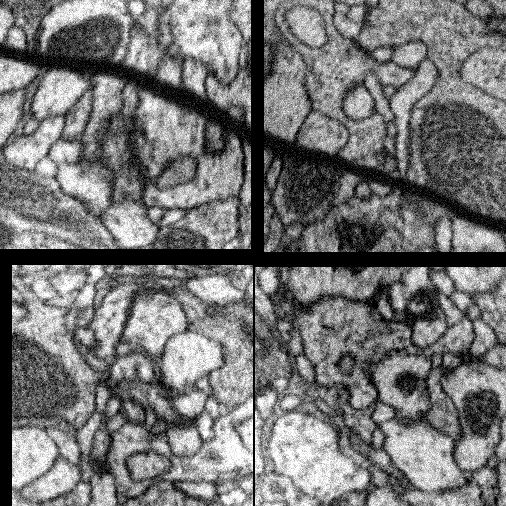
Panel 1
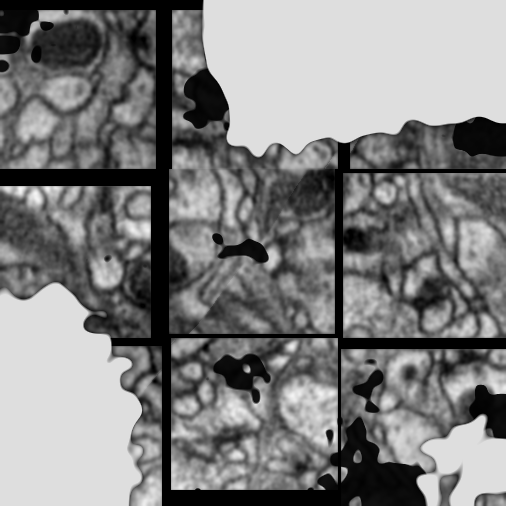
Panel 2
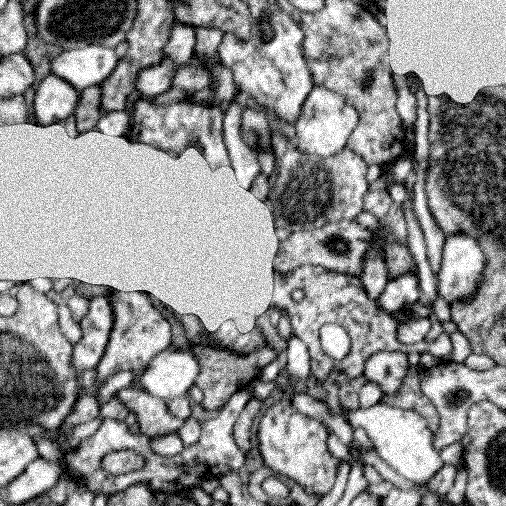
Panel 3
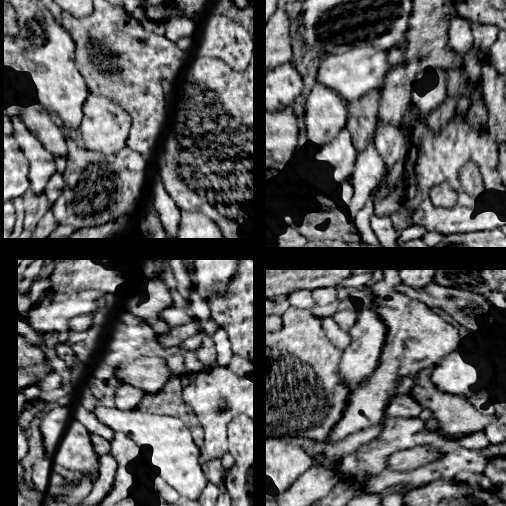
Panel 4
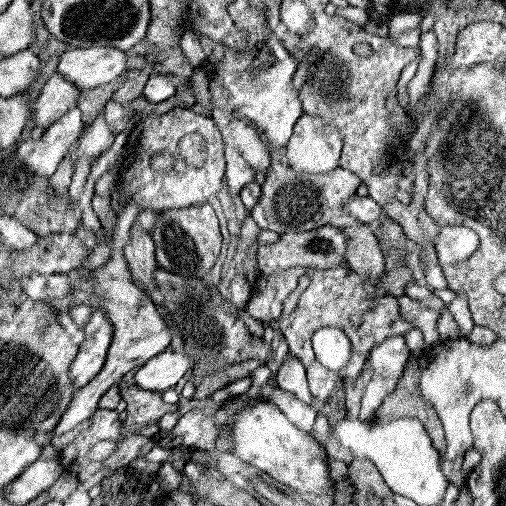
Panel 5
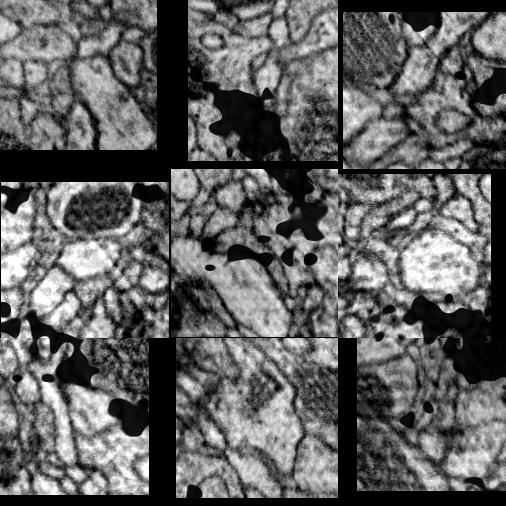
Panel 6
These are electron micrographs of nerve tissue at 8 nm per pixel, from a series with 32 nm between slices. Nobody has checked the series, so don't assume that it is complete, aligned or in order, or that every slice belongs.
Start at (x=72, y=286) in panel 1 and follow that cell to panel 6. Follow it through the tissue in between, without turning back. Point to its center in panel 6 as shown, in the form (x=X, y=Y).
(x=36, y=73)

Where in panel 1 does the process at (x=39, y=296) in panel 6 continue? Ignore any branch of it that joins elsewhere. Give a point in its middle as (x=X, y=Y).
(x=57, y=92)

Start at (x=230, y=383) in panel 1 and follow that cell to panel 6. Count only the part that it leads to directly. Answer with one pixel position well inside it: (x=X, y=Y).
(x=378, y=218)

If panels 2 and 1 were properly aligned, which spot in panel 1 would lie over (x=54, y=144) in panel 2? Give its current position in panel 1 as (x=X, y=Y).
(x=70, y=117)

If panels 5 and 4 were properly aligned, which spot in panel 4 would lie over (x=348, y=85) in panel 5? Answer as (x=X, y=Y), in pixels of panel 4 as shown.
(x=129, y=73)

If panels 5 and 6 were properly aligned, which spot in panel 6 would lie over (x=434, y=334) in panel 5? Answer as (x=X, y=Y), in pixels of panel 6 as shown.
(x=267, y=186)

